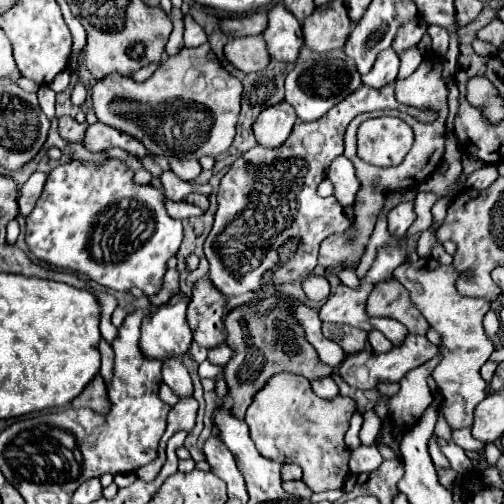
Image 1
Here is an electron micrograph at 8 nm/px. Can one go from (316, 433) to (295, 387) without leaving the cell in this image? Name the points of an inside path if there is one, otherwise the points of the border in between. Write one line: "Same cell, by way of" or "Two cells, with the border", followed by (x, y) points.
Same cell, by way of (310, 424)

